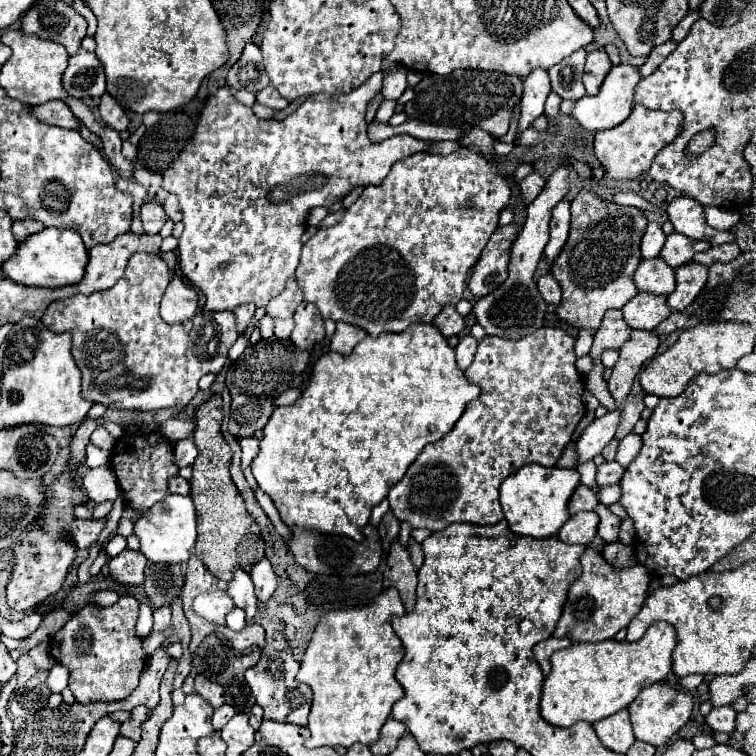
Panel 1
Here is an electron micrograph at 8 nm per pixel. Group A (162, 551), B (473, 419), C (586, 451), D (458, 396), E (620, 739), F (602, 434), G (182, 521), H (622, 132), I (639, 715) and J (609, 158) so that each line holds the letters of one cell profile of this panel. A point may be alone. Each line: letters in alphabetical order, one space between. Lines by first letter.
A G
B
C F
D
E
H J
I

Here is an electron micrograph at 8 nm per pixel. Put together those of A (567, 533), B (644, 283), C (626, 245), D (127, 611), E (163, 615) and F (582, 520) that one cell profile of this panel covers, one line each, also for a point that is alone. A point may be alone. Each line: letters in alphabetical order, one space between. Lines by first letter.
A F
B
C
D
E

